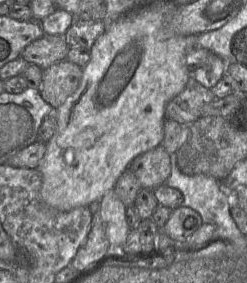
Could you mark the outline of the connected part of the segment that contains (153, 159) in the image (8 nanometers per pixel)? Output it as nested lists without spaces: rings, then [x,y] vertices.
[[[162,145],[138,155],[129,168],[141,188],[151,189],[165,184],[171,173],[170,155]]]

